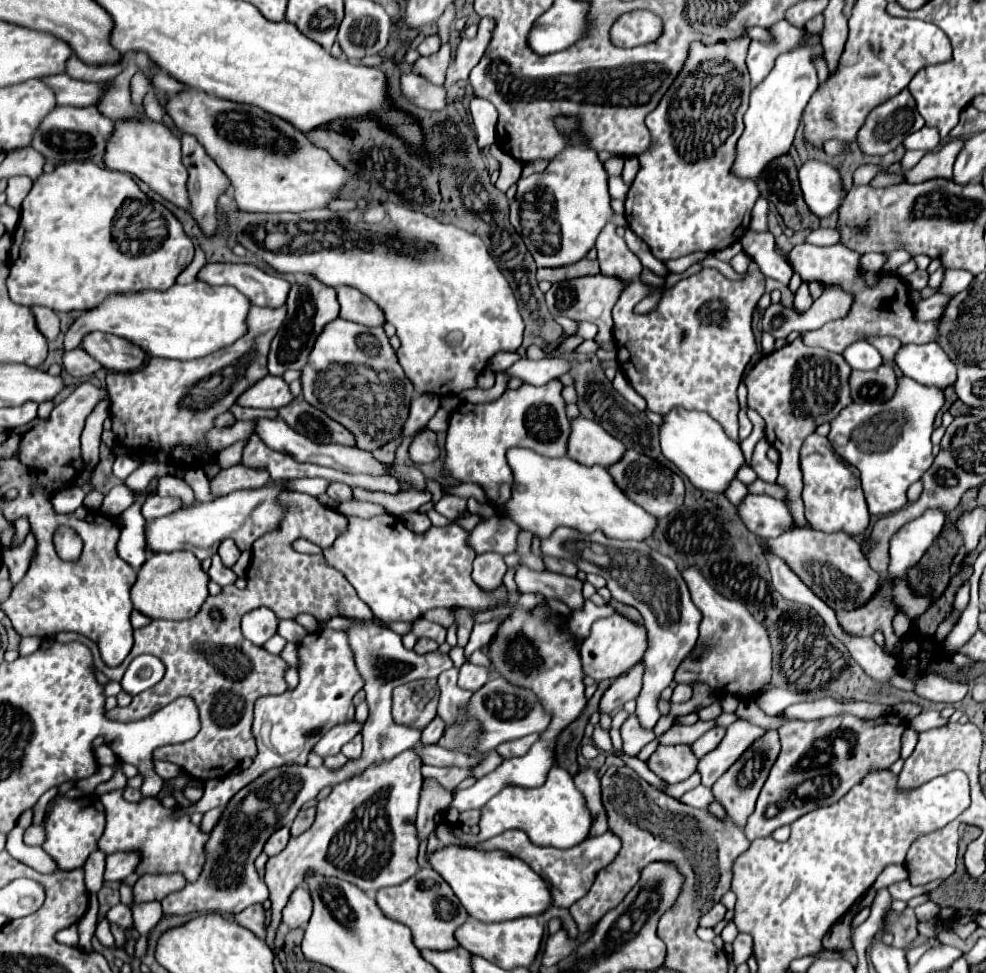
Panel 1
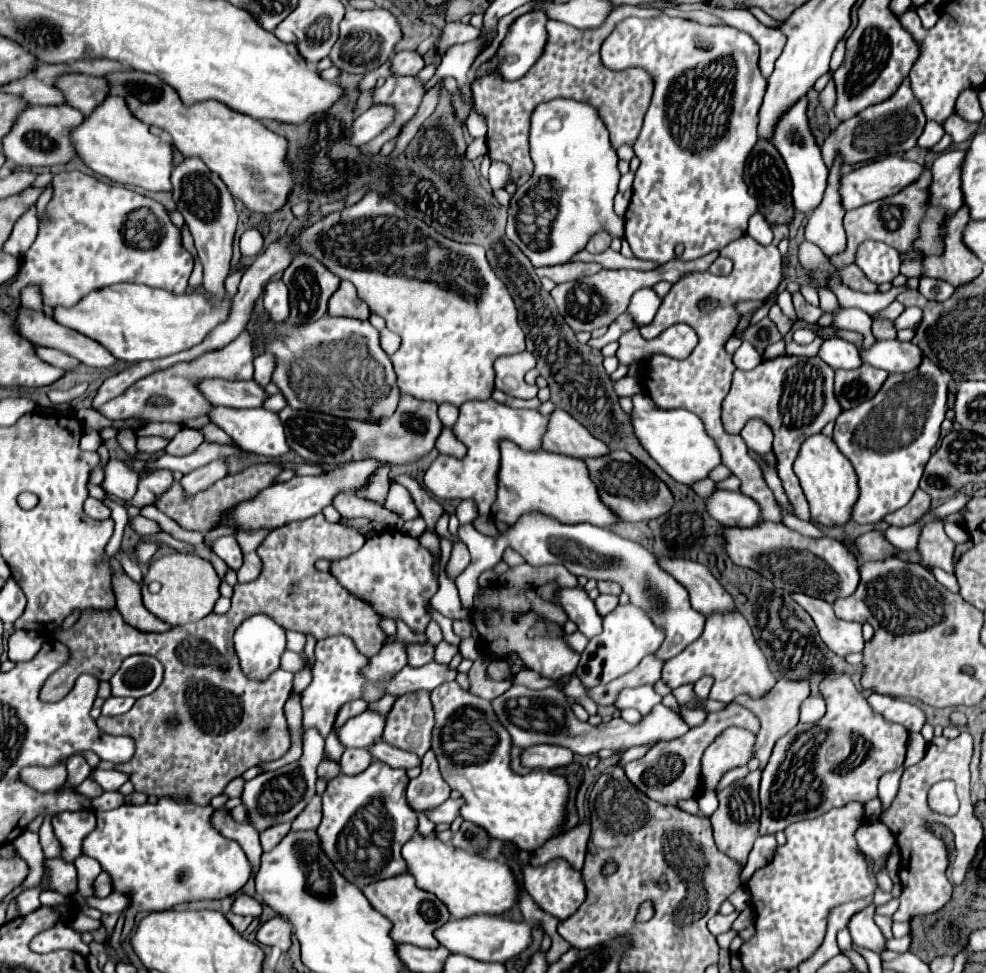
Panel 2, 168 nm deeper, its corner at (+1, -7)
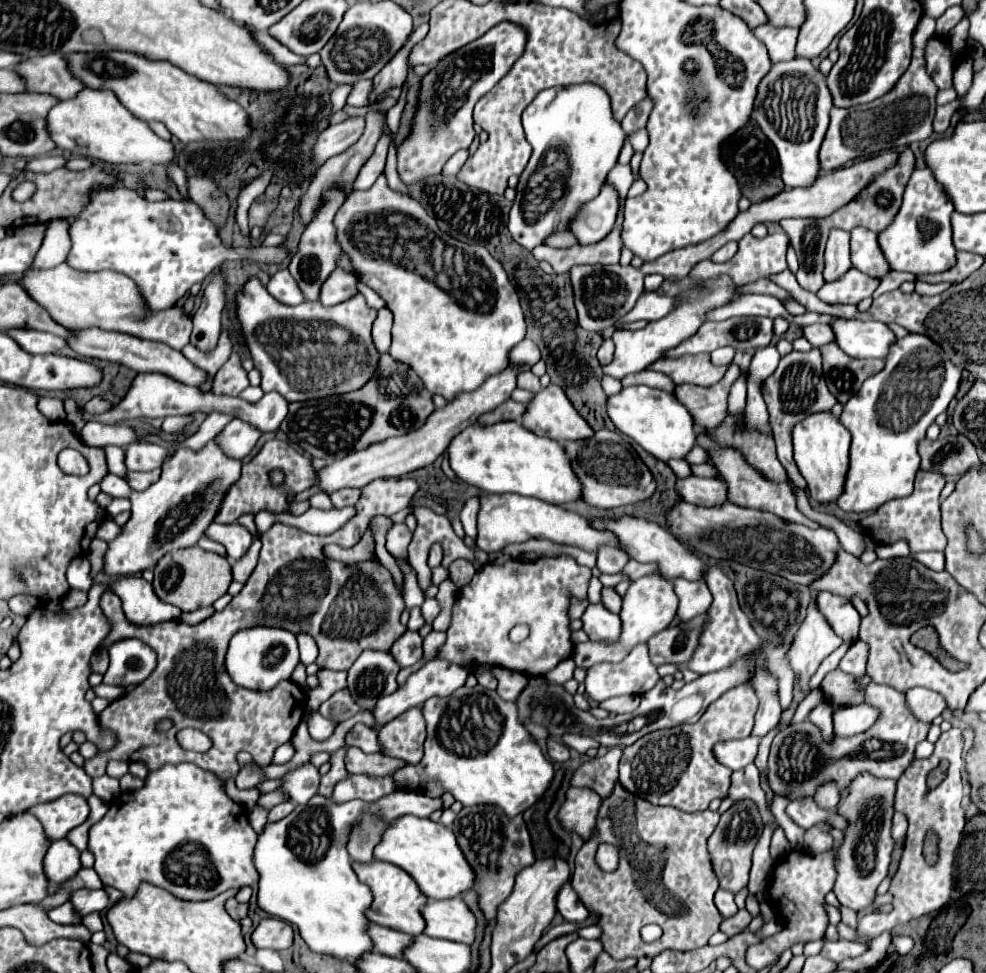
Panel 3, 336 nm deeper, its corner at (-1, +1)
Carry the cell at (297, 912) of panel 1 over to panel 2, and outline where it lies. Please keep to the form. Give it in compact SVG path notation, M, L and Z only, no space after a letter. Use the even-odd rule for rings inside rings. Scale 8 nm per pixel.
M275 916L257 930L257 942L267 946L277 946L281 950L289 950L291 934L293 934L293 926L285 918Z

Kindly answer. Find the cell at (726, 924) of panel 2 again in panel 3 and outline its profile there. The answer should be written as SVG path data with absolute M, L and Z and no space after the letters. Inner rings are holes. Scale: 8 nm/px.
M739 910L735 916L731 918L725 918L721 922L721 930L727 934L727 936L735 936L739 932L743 932L751 922L751 914L747 910Z

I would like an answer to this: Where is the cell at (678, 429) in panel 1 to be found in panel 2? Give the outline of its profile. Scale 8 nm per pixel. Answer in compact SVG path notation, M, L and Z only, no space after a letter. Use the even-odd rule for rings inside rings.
M643 392L633 396L633 426L639 442L651 458L677 482L693 486L709 478L709 472L721 464L721 454L715 440L705 432L701 420L687 410L661 410Z

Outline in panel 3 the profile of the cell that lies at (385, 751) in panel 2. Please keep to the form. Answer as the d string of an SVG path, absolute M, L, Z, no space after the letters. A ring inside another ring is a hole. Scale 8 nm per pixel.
M355 724L347 736L345 736L345 744L347 746L357 746L363 752L379 752L379 740L377 740L377 730L367 728L365 724Z

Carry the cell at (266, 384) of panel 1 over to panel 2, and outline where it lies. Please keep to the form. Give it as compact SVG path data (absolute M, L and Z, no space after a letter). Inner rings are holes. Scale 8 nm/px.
M203 380L199 386L205 398L215 406L227 408L261 408L269 398L263 386L255 380L249 382L229 382L229 380Z

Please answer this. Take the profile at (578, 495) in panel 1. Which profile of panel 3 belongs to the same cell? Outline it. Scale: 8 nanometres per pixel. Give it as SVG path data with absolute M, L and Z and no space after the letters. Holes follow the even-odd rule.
M503 420L491 426L469 426L449 444L449 464L455 476L487 494L515 492L549 504L565 504L581 498L581 482L571 470L565 450L551 438L541 438L519 422Z

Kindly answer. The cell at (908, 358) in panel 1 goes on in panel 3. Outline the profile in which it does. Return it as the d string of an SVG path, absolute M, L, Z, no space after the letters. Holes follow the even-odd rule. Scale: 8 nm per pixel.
M837 318L831 322L831 328L835 332L835 344L851 358L885 358L889 352L889 346L895 342L893 332L883 322L863 322L863 320L845 320Z

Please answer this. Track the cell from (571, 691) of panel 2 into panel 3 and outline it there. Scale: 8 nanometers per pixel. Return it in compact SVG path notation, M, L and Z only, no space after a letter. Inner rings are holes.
M567 658L567 660L559 662L553 670L549 670L549 672L545 674L545 678L547 678L549 682L563 684L563 682L567 682L567 680L573 678L573 670L575 670L575 662L573 662L571 658Z

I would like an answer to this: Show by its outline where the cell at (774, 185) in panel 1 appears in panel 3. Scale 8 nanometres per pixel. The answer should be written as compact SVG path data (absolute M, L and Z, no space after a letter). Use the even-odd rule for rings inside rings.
M749 120L749 124L745 124L741 128L741 132L735 132L735 136L729 136L727 144L723 144L723 148L721 148L721 154L723 154L723 162L727 164L729 172L737 178L737 182L741 186L741 194L745 198L749 198L751 202L761 202L763 198L771 198L771 196L779 194L779 190L781 192L785 190L785 186L781 182L775 146L767 140L767 136L761 132L761 128L755 124L755 120Z

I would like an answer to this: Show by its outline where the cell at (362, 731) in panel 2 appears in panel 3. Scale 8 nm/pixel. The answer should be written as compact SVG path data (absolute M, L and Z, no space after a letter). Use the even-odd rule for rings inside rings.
M431 660L431 662L427 662L421 670L417 670L415 674L411 674L411 676L407 678L407 682L405 682L403 686L399 686L393 694L383 696L383 698L377 702L377 706L371 710L373 716L375 716L375 720L377 720L377 726L381 726L381 724L393 720L393 718L397 718L399 714L403 714L403 712L409 710L409 708L421 706L425 700L429 700L429 698L433 698L433 696L445 698L445 696L453 694L457 688L461 688L461 686L465 684L467 676L469 676L469 670L465 670L465 668L457 666L457 664L451 664L451 662L447 662L447 660Z

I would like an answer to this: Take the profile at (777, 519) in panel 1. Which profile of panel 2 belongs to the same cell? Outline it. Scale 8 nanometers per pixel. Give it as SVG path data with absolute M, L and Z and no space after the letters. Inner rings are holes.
M719 490L707 500L707 512L725 526L731 528L753 528L753 524L761 524L761 510L757 508L757 502L753 498L743 496L741 492L729 492L729 490Z

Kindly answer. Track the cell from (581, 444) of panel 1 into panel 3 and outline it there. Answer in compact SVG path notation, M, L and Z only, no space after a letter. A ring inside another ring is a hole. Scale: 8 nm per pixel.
M555 384L541 388L533 396L523 412L523 426L537 436L547 436L557 442L593 436L591 426L575 412L563 388L555 388Z

